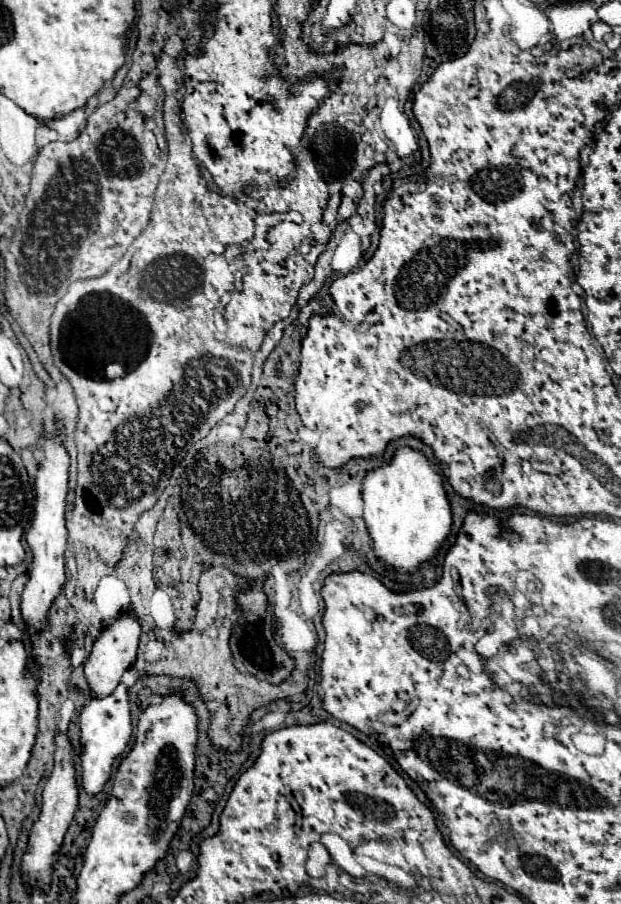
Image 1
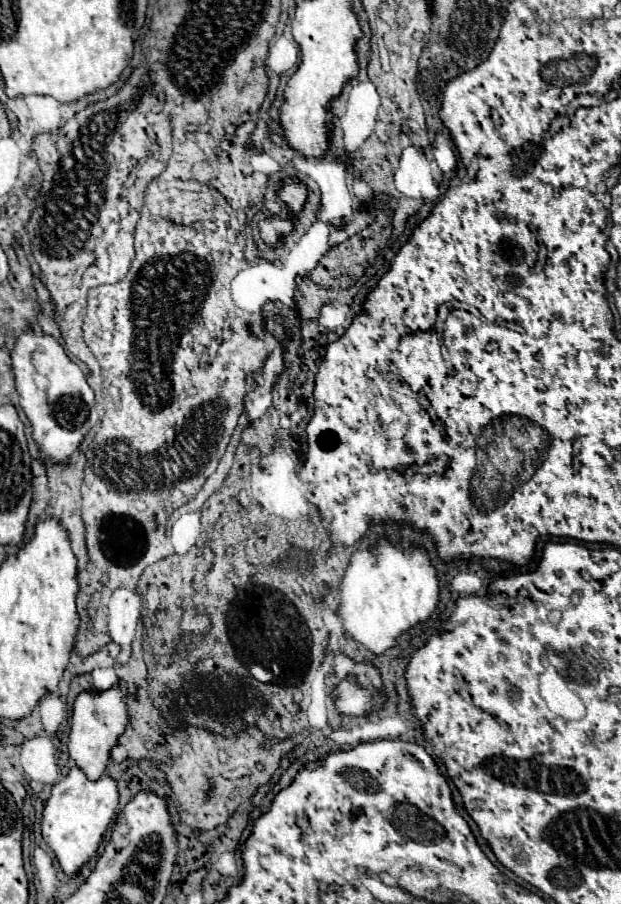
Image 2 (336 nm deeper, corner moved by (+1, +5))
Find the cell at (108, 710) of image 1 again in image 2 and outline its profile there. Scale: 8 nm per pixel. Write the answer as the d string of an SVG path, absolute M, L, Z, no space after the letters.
M73 766L67 774L67 778L63 778L61 782L53 784L51 796L45 804L43 810L43 820L41 820L41 830L43 830L43 840L45 844L51 848L51 852L55 854L63 874L67 878L75 878L79 876L81 868L95 856L95 852L99 850L99 844L103 842L103 836L117 812L117 802L119 802L119 794L117 794L117 784L115 780L107 778L107 774L103 774L103 778L99 778L99 782L91 782L77 766Z

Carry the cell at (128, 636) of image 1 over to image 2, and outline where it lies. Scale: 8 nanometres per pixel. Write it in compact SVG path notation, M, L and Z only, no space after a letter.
M113 686L103 694L83 692L77 696L71 714L71 732L69 732L69 756L73 764L83 770L89 780L97 780L103 776L109 764L111 748L117 744L119 736L125 732L127 726L127 704L125 692L121 686Z

